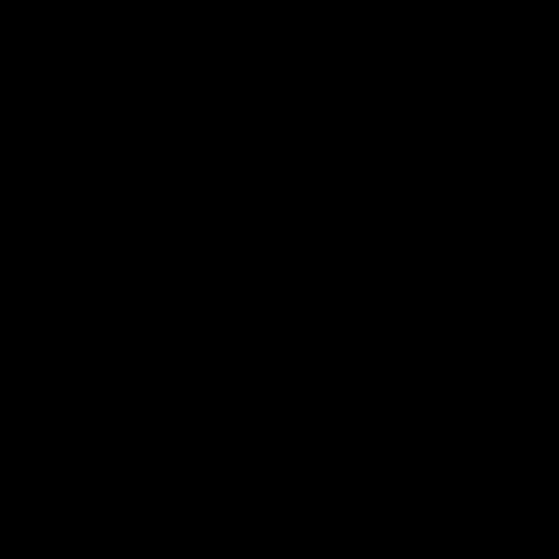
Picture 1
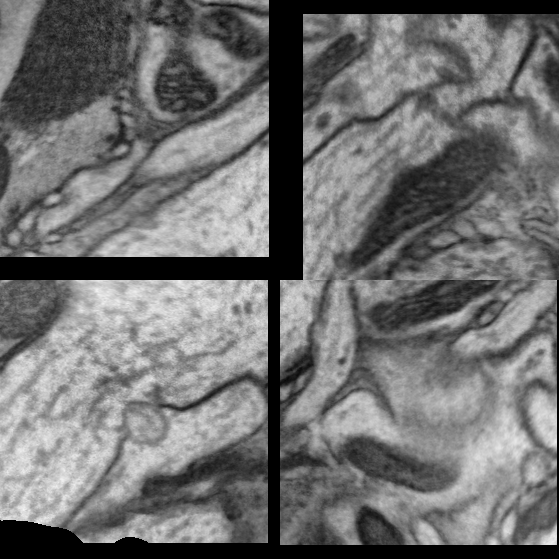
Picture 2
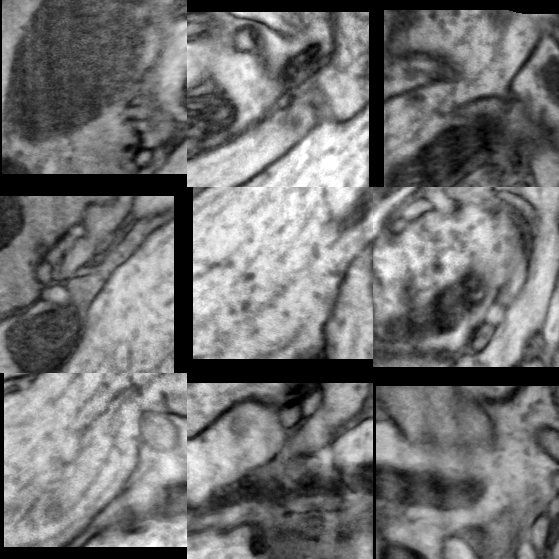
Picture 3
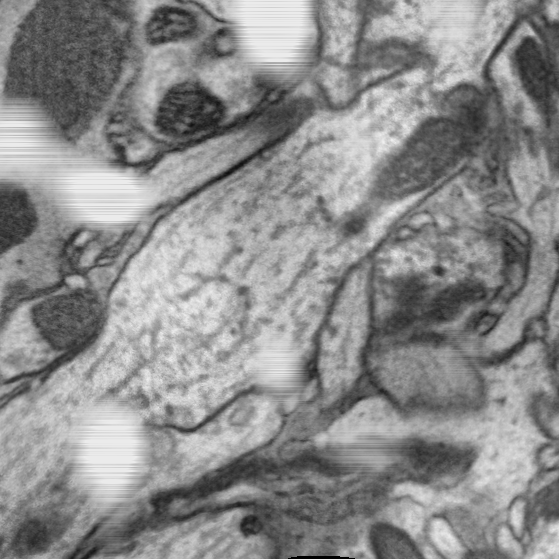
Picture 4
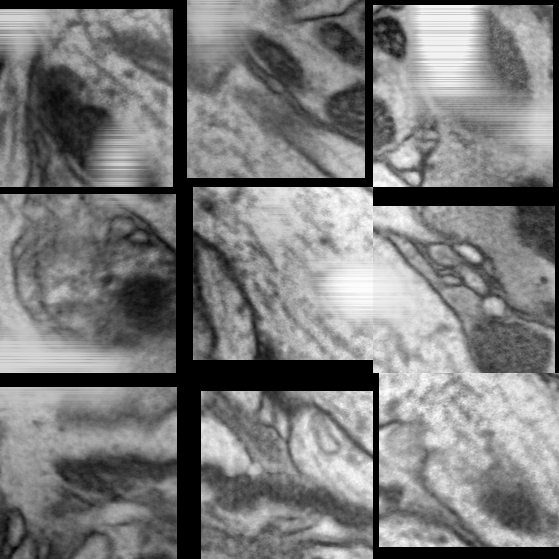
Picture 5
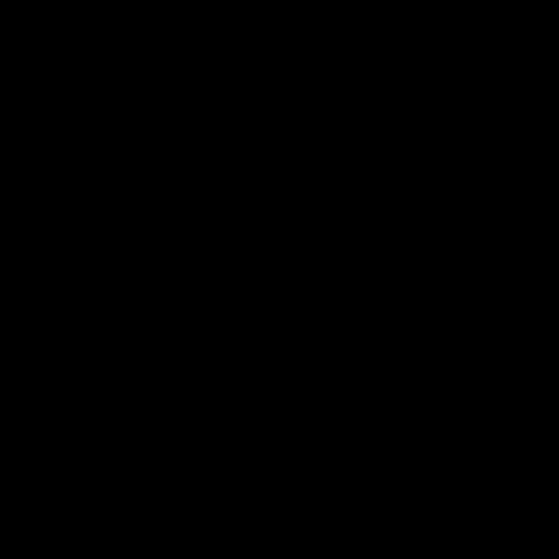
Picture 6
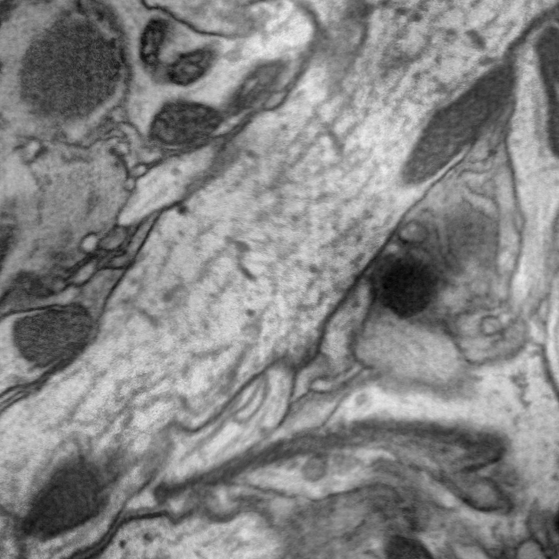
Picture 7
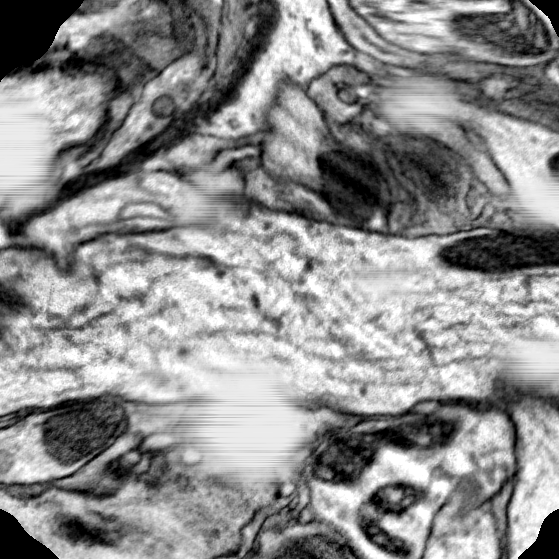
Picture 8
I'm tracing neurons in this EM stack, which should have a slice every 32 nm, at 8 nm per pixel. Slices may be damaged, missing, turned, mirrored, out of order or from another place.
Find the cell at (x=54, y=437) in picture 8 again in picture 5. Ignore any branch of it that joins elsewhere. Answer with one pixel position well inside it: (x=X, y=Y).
(x=540, y=361)

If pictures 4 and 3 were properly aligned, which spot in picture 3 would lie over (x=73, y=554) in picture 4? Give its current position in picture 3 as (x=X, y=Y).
(x=87, y=526)

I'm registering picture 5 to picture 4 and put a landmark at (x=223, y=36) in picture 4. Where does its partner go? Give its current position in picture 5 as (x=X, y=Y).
(x=333, y=30)

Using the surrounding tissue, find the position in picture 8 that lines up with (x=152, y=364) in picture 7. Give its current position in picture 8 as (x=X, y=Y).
(x=113, y=330)

